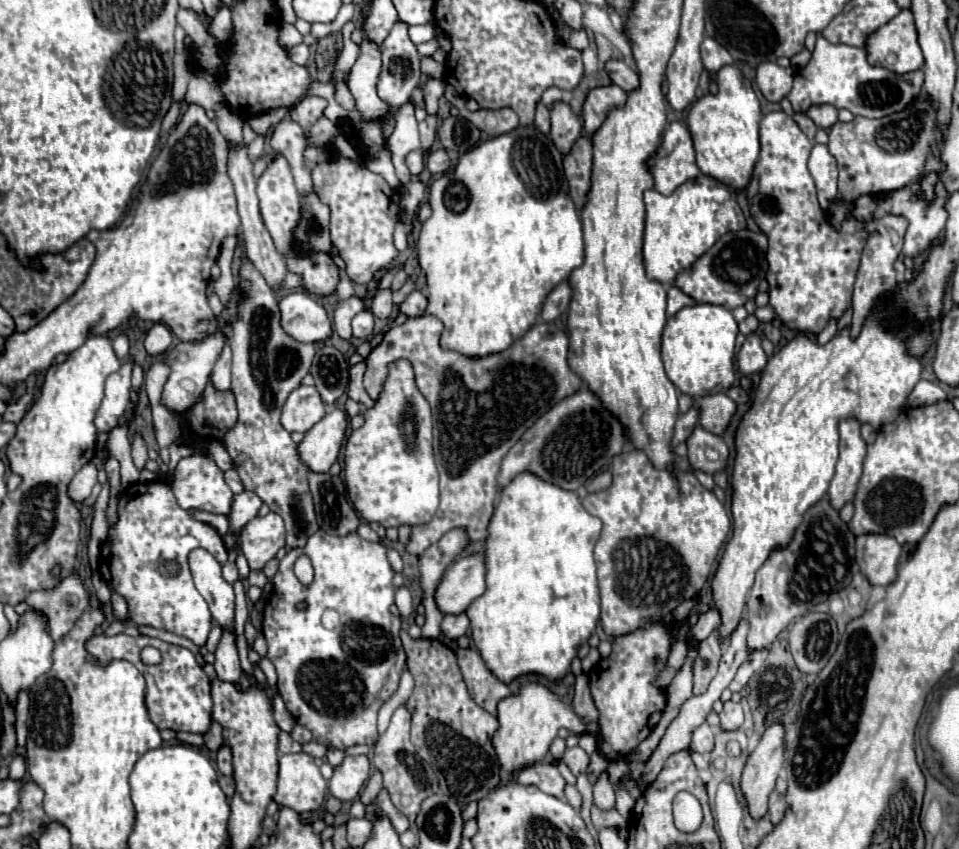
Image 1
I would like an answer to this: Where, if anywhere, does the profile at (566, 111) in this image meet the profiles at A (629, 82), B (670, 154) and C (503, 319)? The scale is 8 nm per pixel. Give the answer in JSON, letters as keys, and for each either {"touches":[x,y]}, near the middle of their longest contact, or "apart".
{"A":"apart","B":"apart","C":{"touches":[555,144]}}

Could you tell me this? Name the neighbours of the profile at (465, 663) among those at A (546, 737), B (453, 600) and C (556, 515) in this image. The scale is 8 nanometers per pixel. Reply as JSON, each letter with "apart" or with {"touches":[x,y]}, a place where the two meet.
{"A":{"touches":[499,701]},"B":"apart","C":{"touches":[487,666]}}

